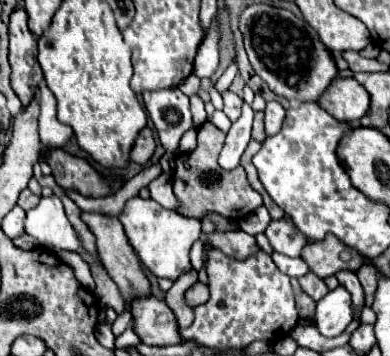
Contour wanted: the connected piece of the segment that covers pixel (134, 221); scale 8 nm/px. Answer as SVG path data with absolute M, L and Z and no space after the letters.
M134 196L126 202L126 206L120 214L120 222L124 226L124 232L126 232L132 248L136 250L142 264L152 274L156 274L158 278L166 276L166 278L176 280L180 274L190 270L188 252L190 252L192 242L200 236L200 220L192 220L188 216L180 216L174 210L166 210L152 198L144 200L140 196Z

